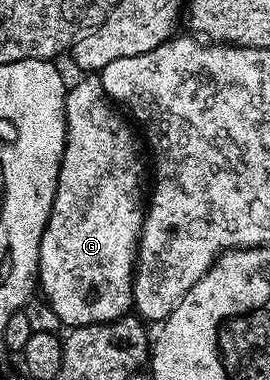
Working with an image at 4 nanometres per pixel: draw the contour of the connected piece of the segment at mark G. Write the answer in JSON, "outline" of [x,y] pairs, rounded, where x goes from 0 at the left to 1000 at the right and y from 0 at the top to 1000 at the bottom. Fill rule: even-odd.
{"outline":[[[363,200],[296,203],[307,205],[248,239],[248,374],[233,389],[196,545],[152,618],[137,732],[156,779],[248,861],[426,845],[489,821],[485,747],[500,739],[515,621],[537,568],[530,474],[552,466],[548,426],[530,426],[537,392],[519,353],[485,342],[489,321],[452,295],[426,297],[430,279]]]}

